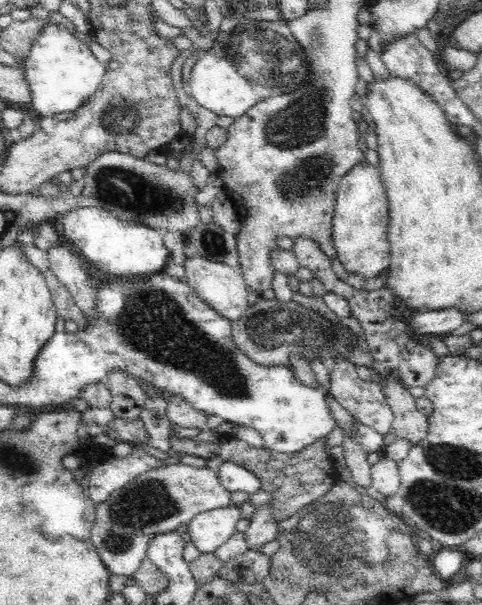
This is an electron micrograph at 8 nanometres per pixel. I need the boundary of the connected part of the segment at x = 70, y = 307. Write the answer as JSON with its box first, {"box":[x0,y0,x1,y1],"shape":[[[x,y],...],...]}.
{"box":[43,272,86,329],"shape":[[[54,272],[43,273],[47,286],[49,287],[52,299],[57,311],[57,315],[67,319],[73,319],[78,324],[78,329],[82,329],[85,326],[86,316],[82,314],[82,311],[76,306],[72,294],[68,291],[68,288],[54,275]]]}

